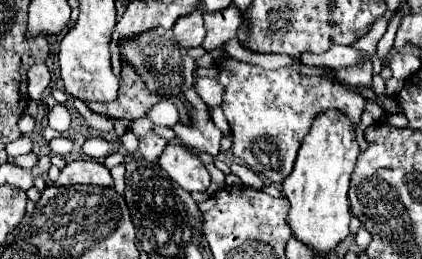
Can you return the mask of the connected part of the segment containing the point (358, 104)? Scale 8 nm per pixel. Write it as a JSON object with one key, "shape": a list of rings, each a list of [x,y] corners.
{"shape":[[[224,52],[224,56],[216,62],[216,68],[216,78],[224,86],[222,110],[232,128],[232,154],[278,184],[284,182],[292,172],[300,142],[308,134],[316,114],[336,108],[344,112],[354,124],[358,124],[366,104],[360,94],[352,94],[328,78],[306,76],[290,68],[264,70],[260,66],[240,62],[228,52]]]}

